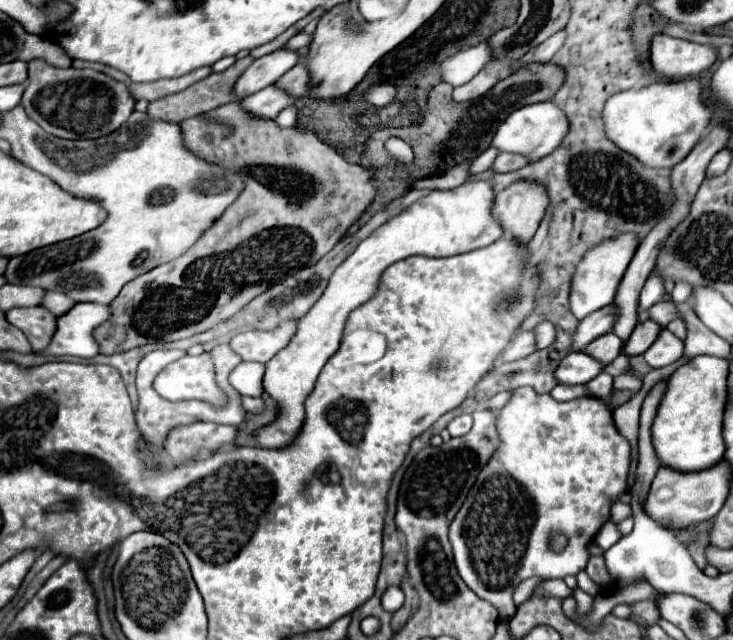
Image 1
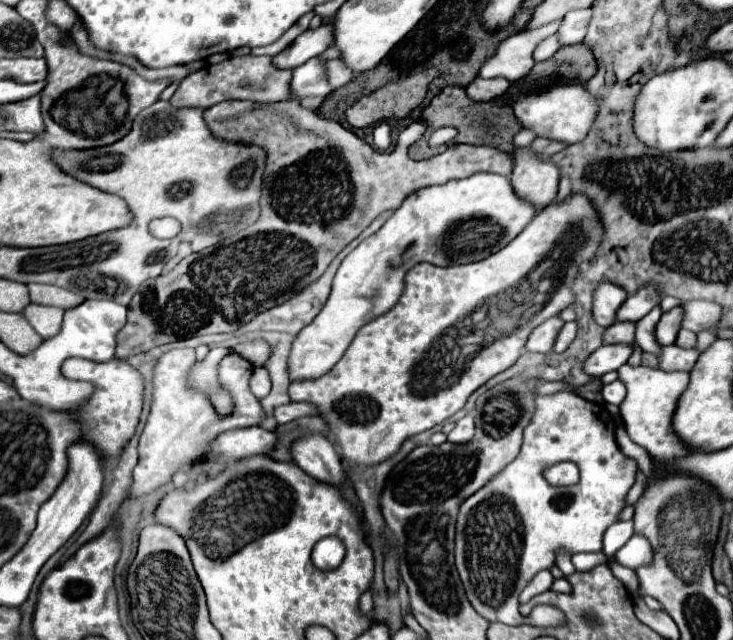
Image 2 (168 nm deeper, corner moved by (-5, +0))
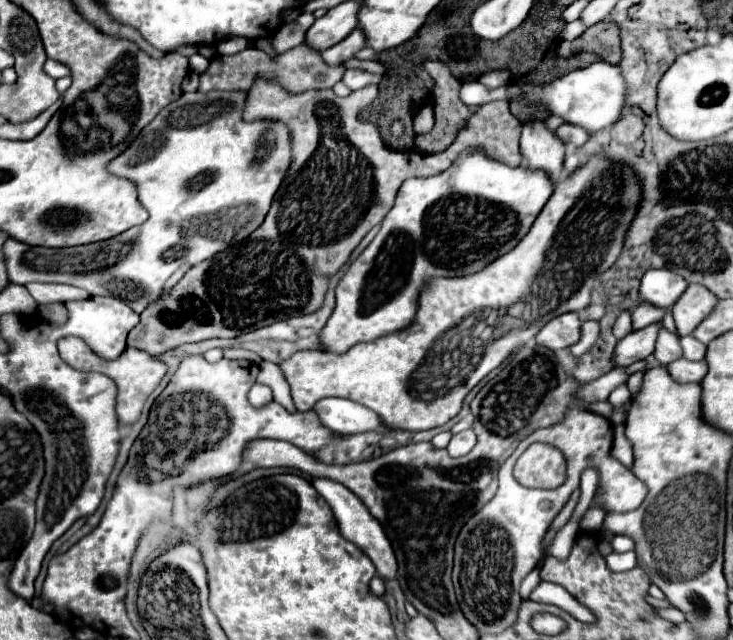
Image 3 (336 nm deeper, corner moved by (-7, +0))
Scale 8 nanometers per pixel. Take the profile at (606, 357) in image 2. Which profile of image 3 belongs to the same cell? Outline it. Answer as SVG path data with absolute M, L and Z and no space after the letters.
M653 323L651 327L645 327L641 331L633 331L627 337L623 337L615 347L613 363L627 367L639 359L649 357L655 351L657 327L661 327L661 323Z

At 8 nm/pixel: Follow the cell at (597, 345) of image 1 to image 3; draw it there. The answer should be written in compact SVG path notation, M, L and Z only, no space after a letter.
M641 301L635 311L633 311L633 329L643 329L655 321L661 321L665 315L669 313L669 309L661 309L661 307L653 307L653 303L645 303Z

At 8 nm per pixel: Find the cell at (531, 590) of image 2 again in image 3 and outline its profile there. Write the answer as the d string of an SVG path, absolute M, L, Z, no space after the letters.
M535 569L533 573L529 573L529 575L523 579L523 583L521 583L521 597L523 597L523 599L527 599L527 597L529 597L529 593L531 593L539 583L541 583L539 569Z

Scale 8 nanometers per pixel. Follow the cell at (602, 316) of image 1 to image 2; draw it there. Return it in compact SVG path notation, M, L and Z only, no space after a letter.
M651 285L651 287L643 287L637 293L629 295L627 301L619 307L619 311L615 313L615 321L623 323L623 321L637 321L643 315L647 315L651 311L651 307L655 307L661 301L659 291Z

